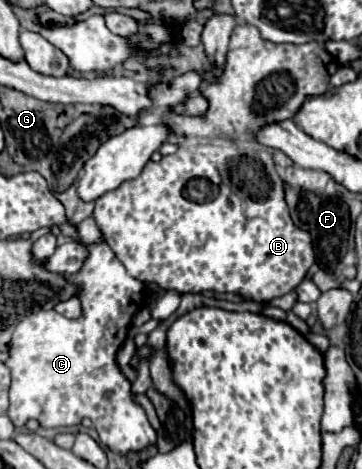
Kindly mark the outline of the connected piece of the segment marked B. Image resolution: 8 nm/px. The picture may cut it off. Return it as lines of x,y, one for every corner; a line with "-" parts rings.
237,145
181,147
159,163
149,161
137,179
125,181
119,189
99,197
99,201
95,201
93,217
105,235
107,245
131,277
153,281
165,291
175,289
181,295
229,291
253,301
271,301
297,287
315,263
313,239
291,221
283,181
275,171
273,157
261,149
245,149

